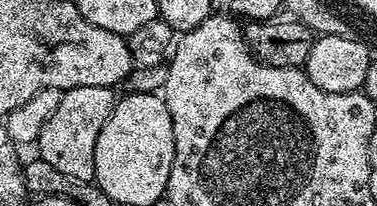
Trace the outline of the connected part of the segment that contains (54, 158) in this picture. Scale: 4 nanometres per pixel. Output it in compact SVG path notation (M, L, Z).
M76 86L63 91L60 106L52 113L52 118L44 122L36 145L37 155L48 162L55 170L80 178L80 182L94 180L94 159L96 158L96 138L104 130L104 122L112 114L116 103L114 88L104 86Z

